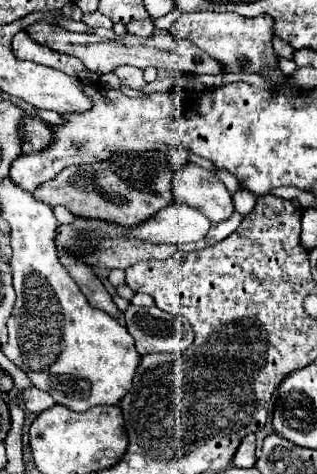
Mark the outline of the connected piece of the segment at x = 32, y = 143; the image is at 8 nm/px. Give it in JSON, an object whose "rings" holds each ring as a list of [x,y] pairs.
{"rings":[[[24,115],[24,121],[20,121],[20,135],[22,135],[22,153],[42,151],[52,143],[52,133],[48,125],[32,115]]]}

